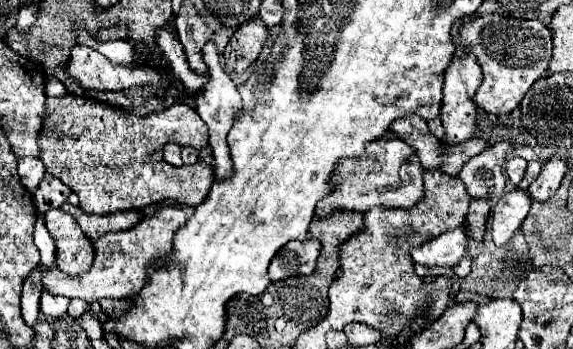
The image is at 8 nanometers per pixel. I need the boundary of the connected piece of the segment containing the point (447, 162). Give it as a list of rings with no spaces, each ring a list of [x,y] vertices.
[[[419,115],[395,119],[391,125],[391,131],[415,149],[415,153],[425,169],[435,167],[449,175],[459,175],[459,171],[467,163],[467,159],[481,153],[489,145],[487,137],[473,137],[459,147],[443,149],[439,139],[435,135],[431,135],[431,131],[427,129],[427,121],[423,121]]]

